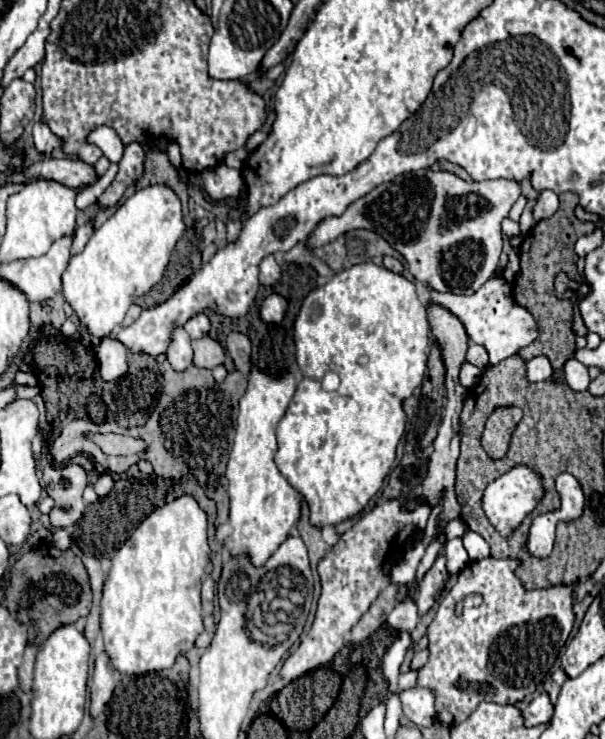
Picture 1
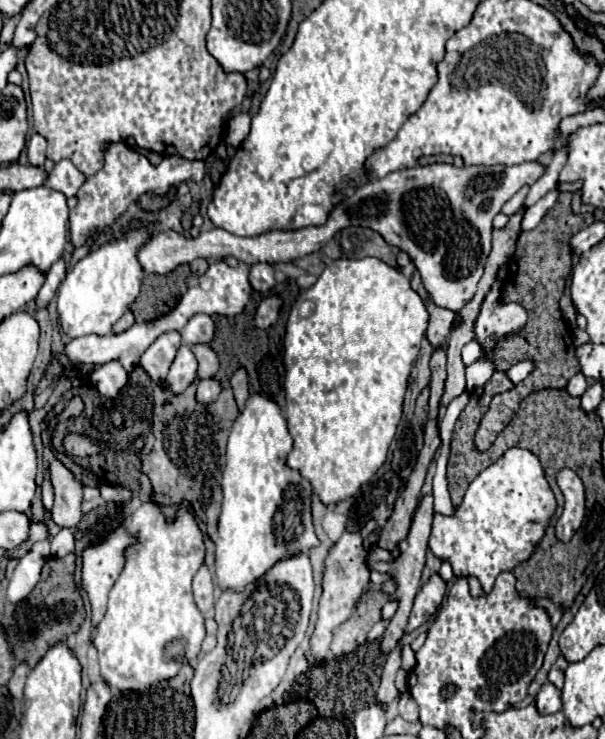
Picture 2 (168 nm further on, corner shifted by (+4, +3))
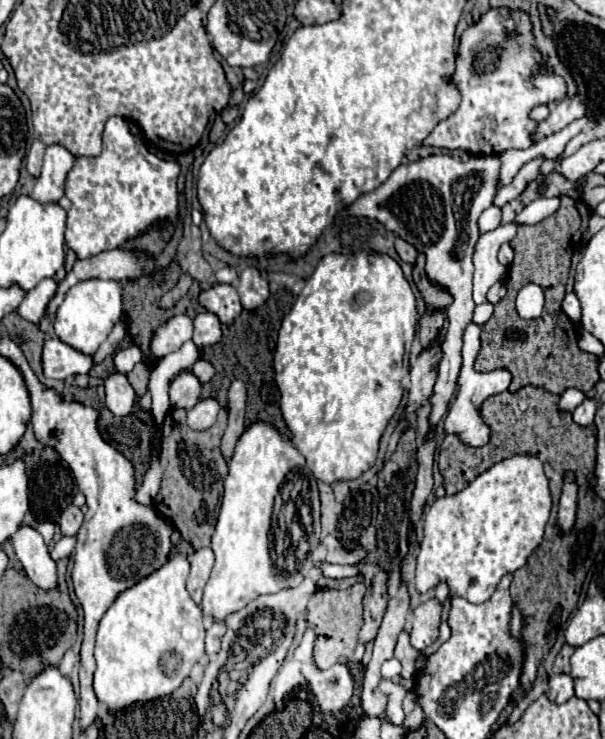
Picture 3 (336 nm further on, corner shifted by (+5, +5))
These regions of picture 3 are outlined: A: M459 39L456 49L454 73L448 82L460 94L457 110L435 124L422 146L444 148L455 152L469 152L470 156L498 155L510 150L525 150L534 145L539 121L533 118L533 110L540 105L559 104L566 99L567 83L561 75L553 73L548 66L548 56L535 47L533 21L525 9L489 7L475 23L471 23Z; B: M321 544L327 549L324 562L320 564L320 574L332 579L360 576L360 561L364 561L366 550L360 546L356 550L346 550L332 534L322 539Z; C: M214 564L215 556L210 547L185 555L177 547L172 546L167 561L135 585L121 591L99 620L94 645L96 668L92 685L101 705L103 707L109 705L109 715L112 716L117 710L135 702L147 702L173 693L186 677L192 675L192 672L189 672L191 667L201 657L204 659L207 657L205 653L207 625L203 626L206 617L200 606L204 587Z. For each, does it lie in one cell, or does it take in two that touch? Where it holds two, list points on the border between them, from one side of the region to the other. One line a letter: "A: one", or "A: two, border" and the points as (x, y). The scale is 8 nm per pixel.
A: one
B: two, border (324, 562), (341, 564), (358, 565)
C: two, border (188, 555), (189, 571), (185, 587), (190, 597), (200, 605)

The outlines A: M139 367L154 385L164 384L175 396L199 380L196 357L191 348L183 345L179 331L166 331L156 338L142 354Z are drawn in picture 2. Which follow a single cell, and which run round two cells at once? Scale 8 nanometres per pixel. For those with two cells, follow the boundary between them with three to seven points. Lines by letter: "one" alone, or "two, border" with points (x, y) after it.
A: two, border (182, 345), (176, 351), (163, 383)

